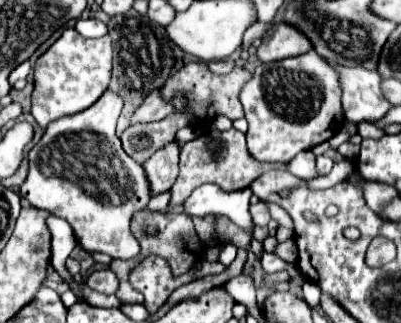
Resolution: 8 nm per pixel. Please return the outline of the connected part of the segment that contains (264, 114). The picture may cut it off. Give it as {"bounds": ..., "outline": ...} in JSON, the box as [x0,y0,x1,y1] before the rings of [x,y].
{"bounds":[240,51,344,163],"outline":[[[314,51],[258,65],[254,77],[240,93],[248,121],[246,141],[250,155],[258,161],[288,163],[300,151],[328,141],[344,123],[340,99],[342,85],[338,71]]]}

